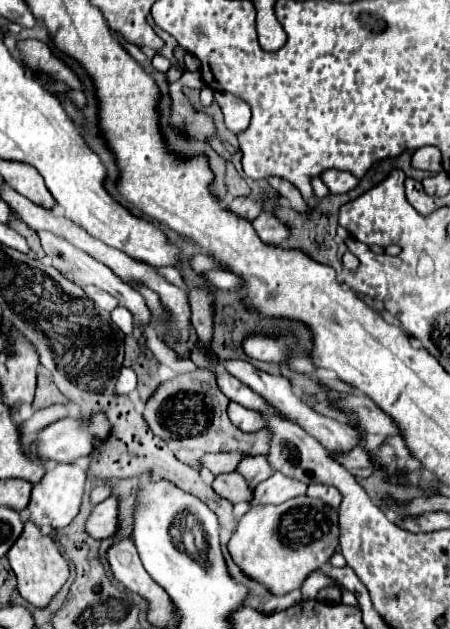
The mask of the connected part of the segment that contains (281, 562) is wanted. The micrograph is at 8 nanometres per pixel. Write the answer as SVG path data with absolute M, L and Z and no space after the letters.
M307 495L289 499L281 505L255 505L247 515L239 519L239 525L229 541L229 553L237 565L259 583L267 585L273 595L285 595L293 589L299 589L309 573L321 569L339 545L339 513L337 509L325 505L321 499L311 499Z

